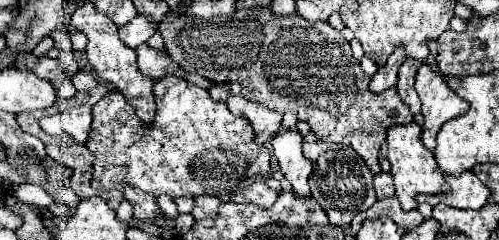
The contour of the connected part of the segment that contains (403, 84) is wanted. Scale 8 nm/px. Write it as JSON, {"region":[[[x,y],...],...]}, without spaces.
{"region":[[[405,60],[403,66],[399,68],[399,78],[397,78],[397,92],[401,96],[401,100],[409,106],[411,114],[419,114],[419,108],[421,108],[421,102],[419,102],[419,96],[413,88],[413,82],[415,82],[415,72],[417,68],[421,66],[421,60]]]}

